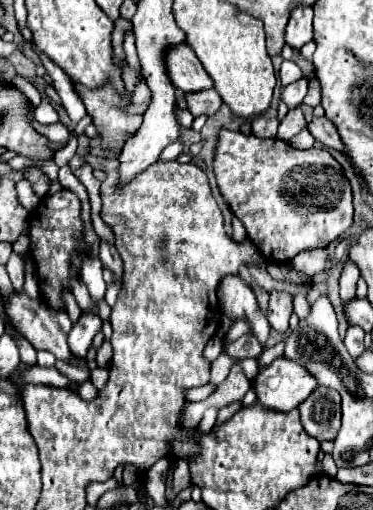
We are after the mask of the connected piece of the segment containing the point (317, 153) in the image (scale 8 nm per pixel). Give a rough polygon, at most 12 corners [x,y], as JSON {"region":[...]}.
{"region":[[221,130],[221,196],[269,262],[353,224],[327,150]]}

